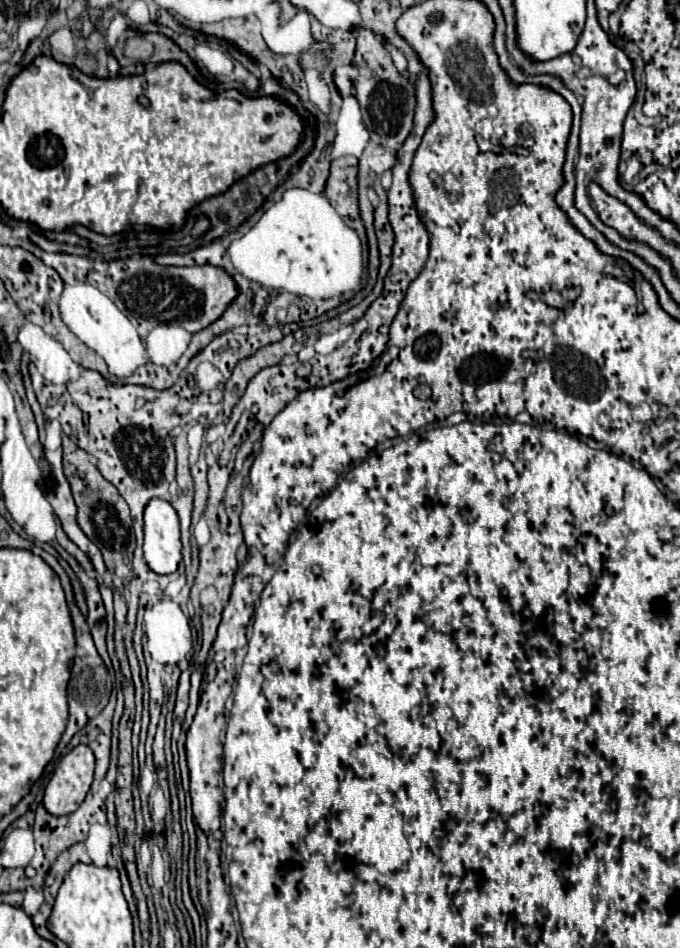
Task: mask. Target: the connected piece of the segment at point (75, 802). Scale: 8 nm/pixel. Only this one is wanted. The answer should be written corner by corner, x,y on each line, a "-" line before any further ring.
80,744
70,750
56,766
46,792
44,806
54,816
72,814
86,798
94,776
94,754

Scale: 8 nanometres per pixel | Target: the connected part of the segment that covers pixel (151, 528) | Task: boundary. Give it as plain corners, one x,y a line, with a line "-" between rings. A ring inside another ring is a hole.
150,500
144,510
144,558
156,574
176,572
182,560
178,514
166,500

